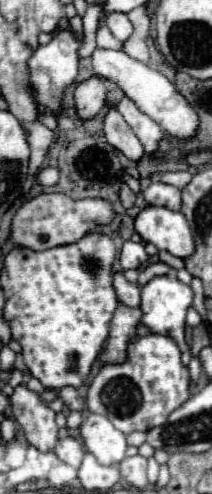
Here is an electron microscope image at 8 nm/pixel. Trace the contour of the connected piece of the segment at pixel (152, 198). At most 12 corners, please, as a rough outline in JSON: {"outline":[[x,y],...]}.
{"outline":[[151,181],[143,191],[147,205],[181,209],[181,191]]}

